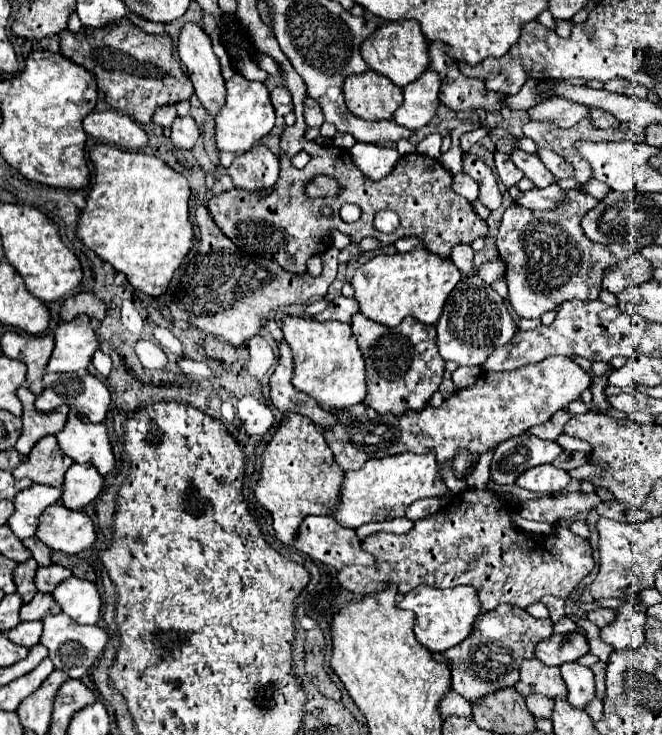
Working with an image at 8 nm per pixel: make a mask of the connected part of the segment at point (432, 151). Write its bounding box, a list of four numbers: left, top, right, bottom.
[417,134,442,159]

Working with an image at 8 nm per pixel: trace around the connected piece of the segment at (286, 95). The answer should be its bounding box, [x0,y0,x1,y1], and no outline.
[271,87,293,117]

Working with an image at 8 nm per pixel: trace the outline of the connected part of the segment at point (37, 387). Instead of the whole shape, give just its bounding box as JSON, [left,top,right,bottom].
[1,331,55,395]

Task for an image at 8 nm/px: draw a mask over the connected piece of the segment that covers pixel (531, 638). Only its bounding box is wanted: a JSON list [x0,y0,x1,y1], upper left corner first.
[443,605,553,705]

